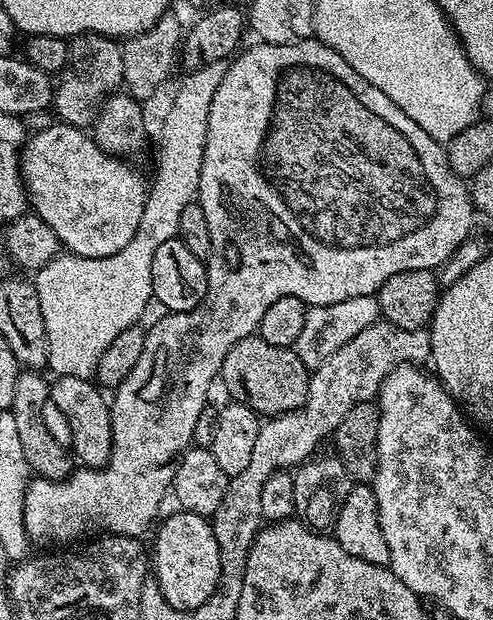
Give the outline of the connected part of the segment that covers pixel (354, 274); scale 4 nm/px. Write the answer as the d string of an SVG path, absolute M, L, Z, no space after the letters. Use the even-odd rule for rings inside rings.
M316 37L302 39L298 43L258 41L255 44L255 47L248 48L246 52L243 50L227 66L224 81L220 81L208 109L208 137L204 145L204 165L200 165L200 185L196 196L196 202L204 209L204 218L208 220L208 233L212 233L212 250L209 259L205 260L208 289L204 293L204 301L200 301L196 309L171 311L163 314L159 323L149 324L140 361L136 361L132 373L124 377L121 385L113 388L112 398L109 400L112 449L106 466L79 466L71 470L65 479L34 477L29 480L24 493L23 523L29 542L35 548L66 549L87 537L103 535L142 537L150 526L150 530L155 526L159 518L158 510L161 509L162 502L168 499L168 492L174 481L174 466L182 452L191 446L196 421L208 404L206 394L219 378L224 357L228 357L228 349L232 349L236 341L257 332L260 317L264 317L268 305L280 301L280 297L296 297L307 308L312 308L336 305L336 301L348 301L348 297L377 296L388 277L396 277L396 273L405 271L434 271L441 268L448 257L456 253L458 246L471 238L473 231L470 230L474 227L476 212L470 199L467 180L460 178L448 165L445 146L422 129L404 107L397 107L392 100L384 97L384 93L380 93L376 85L364 81L364 77L360 77L360 73L356 73L356 69L352 69L352 65L348 65L348 61L340 57L340 53L336 53L336 49L324 45Z

